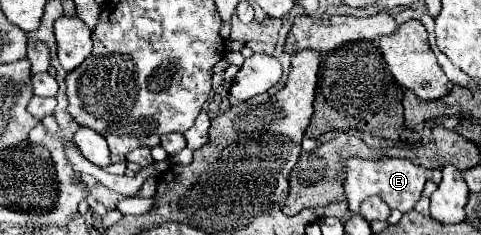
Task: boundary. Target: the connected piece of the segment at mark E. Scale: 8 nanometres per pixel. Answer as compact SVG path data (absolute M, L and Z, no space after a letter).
M350 157L344 167L342 183L344 183L344 191L350 203L352 215L359 214L360 203L372 195L378 195L380 199L384 199L390 205L390 209L398 209L406 213L406 211L412 211L416 201L422 197L422 191L426 185L426 169L414 165L408 159L380 157L380 161L370 161L362 157Z

